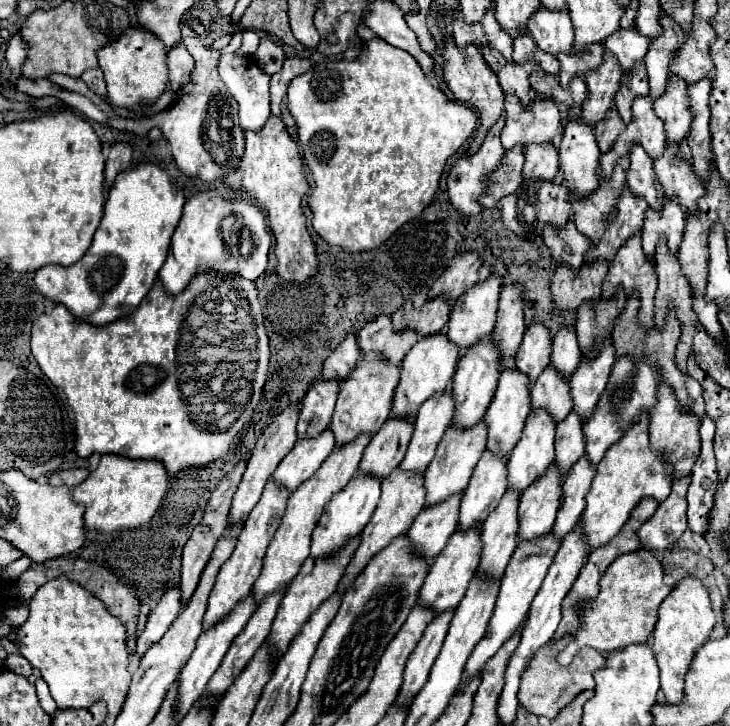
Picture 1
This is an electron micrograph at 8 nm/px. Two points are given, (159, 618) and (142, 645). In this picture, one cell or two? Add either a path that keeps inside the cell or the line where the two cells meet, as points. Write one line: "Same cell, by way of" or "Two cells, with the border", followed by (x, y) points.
Same cell, by way of (150, 633)

